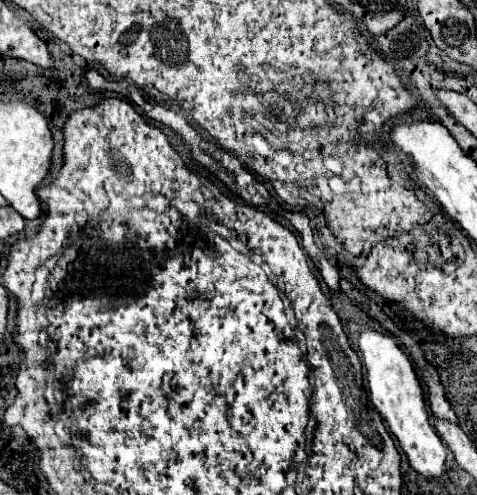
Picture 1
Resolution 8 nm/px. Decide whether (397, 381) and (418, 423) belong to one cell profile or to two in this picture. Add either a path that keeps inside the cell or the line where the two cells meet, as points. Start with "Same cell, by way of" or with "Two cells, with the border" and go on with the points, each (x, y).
Same cell, by way of (407, 403)

